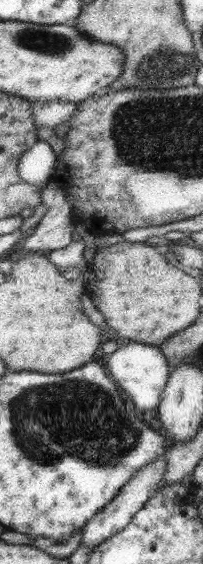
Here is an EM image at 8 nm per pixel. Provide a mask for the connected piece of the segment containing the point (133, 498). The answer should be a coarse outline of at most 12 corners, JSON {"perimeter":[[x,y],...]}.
{"perimeter":[[166,452],[141,467],[81,530],[96,547],[128,525],[158,486]]}

